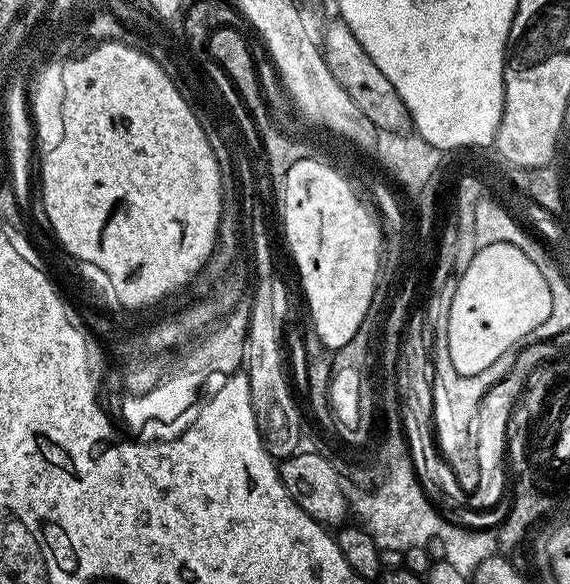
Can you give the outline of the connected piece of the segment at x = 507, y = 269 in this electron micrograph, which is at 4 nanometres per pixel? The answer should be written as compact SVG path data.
M516 245L479 247L468 270L457 276L452 309L448 313L448 357L452 357L456 373L479 375L490 367L498 367L502 358L505 360L519 344L533 336L530 335L533 331L534 334L541 332L544 321L548 321L548 313L552 313L552 293L548 289L548 281L544 281L544 273L536 269L531 255Z

